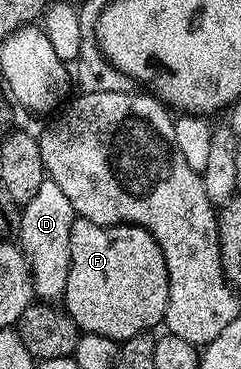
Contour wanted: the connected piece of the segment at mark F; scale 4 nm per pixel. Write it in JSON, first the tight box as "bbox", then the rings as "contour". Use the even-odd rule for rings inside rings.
{"bbox":[64,219,168,342],"contour":[[[75,219],[64,307],[82,332],[104,334],[104,338],[121,342],[161,325],[167,306],[168,266],[148,230],[135,224],[108,225]]]}

